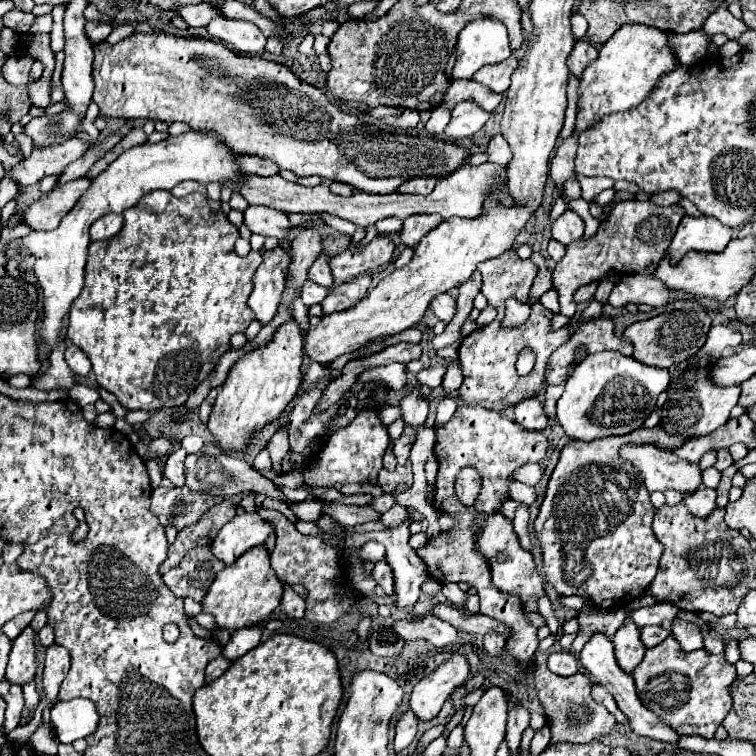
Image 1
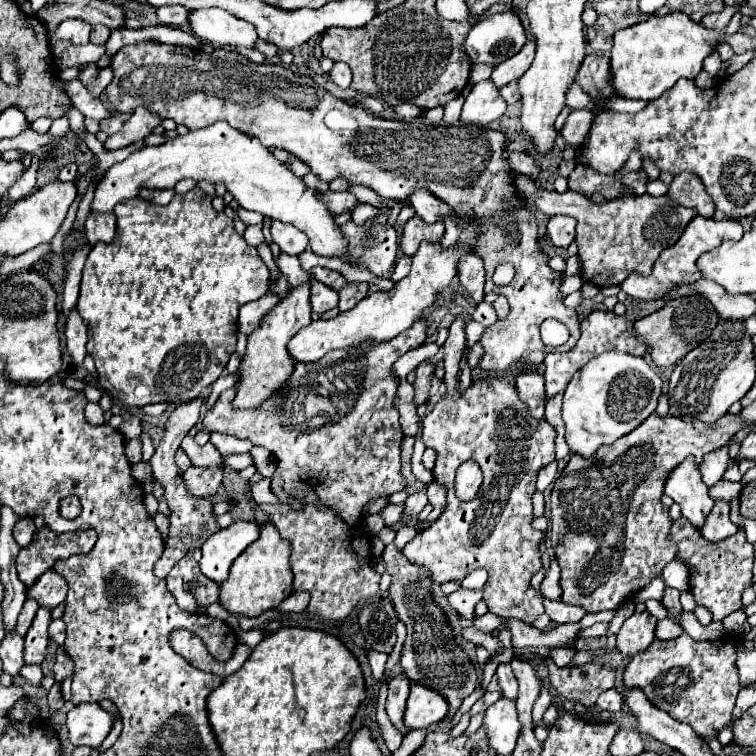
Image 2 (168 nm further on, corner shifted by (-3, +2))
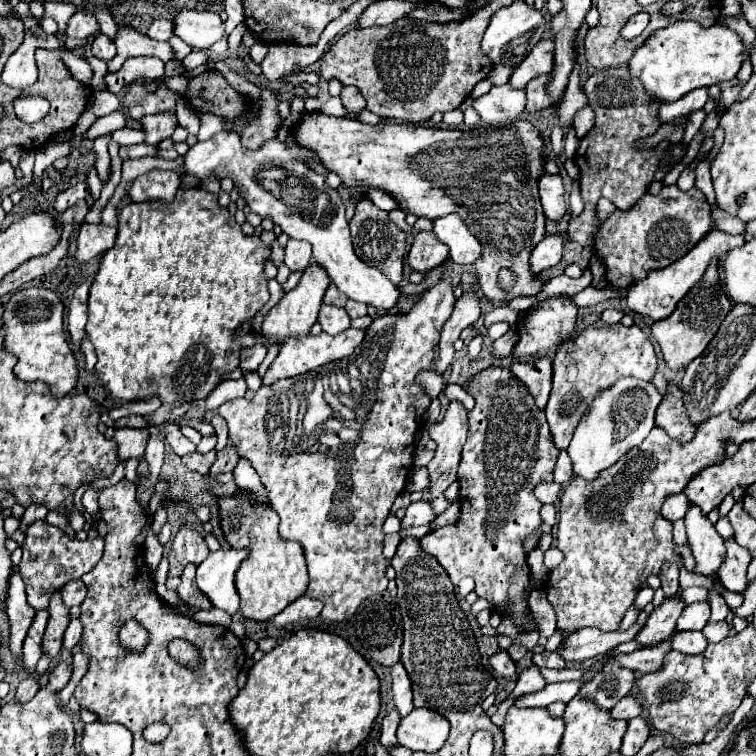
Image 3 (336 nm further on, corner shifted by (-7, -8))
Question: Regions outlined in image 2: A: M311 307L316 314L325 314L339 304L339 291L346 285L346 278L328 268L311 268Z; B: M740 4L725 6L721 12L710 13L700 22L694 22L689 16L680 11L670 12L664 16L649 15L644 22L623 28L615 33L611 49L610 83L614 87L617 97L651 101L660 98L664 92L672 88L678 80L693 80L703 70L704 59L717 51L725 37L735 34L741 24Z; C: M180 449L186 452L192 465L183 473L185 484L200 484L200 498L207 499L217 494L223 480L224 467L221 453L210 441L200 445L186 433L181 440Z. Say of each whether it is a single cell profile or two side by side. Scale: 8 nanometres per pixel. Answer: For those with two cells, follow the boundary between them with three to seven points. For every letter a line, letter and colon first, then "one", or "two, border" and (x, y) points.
A: two, border (311, 279), (316, 279), (338, 291)
B: two, border (739, 12), (722, 30), (710, 29), (704, 26), (701, 21)
C: two, border (192, 465), (207, 467), (222, 467)

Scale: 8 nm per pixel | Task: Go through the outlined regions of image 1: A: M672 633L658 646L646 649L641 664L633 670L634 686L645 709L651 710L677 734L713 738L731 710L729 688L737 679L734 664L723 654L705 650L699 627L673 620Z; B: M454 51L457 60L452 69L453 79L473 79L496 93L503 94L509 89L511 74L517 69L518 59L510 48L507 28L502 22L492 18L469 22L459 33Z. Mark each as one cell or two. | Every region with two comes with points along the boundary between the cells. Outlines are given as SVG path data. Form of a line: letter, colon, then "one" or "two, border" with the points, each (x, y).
A: two, border (671, 633), (685, 651), (702, 648)
B: two, border (512, 51), (498, 63), (485, 64), (472, 78)

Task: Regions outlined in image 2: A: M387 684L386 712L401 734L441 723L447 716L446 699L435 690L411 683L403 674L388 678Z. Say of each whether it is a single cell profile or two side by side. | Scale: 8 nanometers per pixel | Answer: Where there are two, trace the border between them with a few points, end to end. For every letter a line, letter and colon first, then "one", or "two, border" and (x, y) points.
A: two, border (411, 683), (403, 711), (403, 723), (408, 729)

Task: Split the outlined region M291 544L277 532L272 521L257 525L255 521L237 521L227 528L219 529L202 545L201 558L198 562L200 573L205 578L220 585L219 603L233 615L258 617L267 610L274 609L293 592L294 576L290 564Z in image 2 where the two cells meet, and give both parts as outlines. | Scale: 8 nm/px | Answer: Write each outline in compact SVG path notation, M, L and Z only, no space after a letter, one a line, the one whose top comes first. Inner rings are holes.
M237 521L223 530L219 529L202 545L201 558L198 562L200 573L204 574L205 578L222 585L228 579L232 563L239 559L240 554L255 543L256 539L259 539L259 525L255 521Z
M272 521L259 526L259 539L240 554L230 567L226 582L220 585L219 603L233 615L258 617L274 609L293 592L294 576L290 564L291 544L277 532Z

